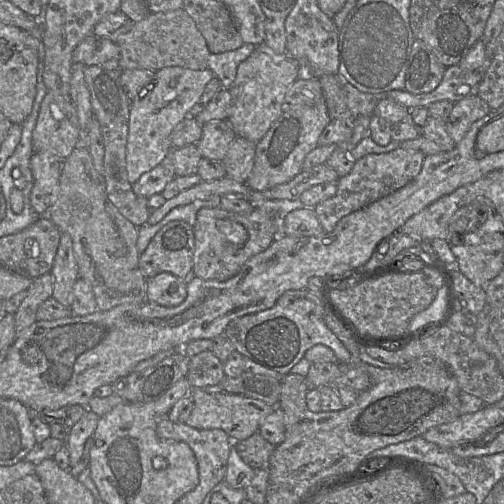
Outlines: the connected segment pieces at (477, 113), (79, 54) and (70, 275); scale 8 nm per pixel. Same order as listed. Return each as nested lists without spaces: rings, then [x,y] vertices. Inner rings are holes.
[[[478,95],[467,96],[454,103],[445,122],[446,130],[457,144],[464,138],[470,126],[490,111],[489,105]]]
[[[93,34],[83,39],[72,53],[72,62],[84,66],[101,65],[113,58],[119,58],[118,45],[112,40]]]
[[[61,233],[59,247],[50,273],[54,277],[52,297],[70,308],[73,287],[78,279],[78,266],[69,234]]]

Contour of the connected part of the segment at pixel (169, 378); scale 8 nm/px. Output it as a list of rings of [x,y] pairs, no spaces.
[[[176,351],[156,365],[118,378],[111,384],[112,391],[127,402],[155,401],[187,376],[189,358],[182,351]]]

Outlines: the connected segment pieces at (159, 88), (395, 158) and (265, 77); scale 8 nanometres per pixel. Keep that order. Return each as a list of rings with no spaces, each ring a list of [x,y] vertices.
[[[167,67],[154,72],[153,90],[141,100],[133,100],[130,106],[126,169],[128,180],[132,185],[170,154],[172,150],[170,135],[173,129],[189,116],[190,110],[200,100],[206,85],[215,77],[208,68],[191,70],[183,67]]]
[[[397,148],[385,153],[371,153],[355,161],[351,171],[337,181],[336,194],[314,207],[315,213],[324,232],[334,230],[341,218],[362,209],[378,199],[405,186],[416,177],[425,155],[417,150]]]
[[[264,44],[242,61],[234,82],[228,89],[231,105],[227,121],[237,137],[258,143],[282,115],[282,103],[287,90],[299,78],[299,63],[288,54],[275,54]]]

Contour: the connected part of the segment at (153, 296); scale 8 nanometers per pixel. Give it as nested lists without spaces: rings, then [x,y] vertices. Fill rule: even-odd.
[[[162,272],[146,280],[146,301],[164,307],[180,305],[187,296],[186,281]]]

